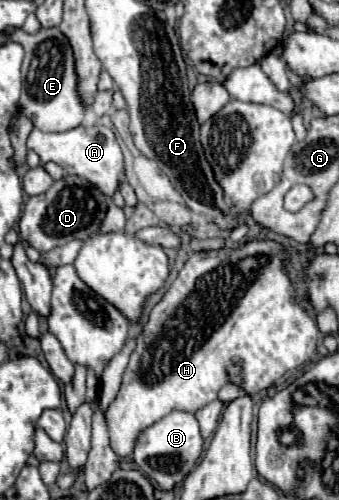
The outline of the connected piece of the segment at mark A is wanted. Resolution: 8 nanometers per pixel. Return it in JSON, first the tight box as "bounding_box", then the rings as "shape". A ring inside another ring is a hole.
{"bounding_box":[27,126,123,196],"shape":[[[77,126],[67,132],[41,132],[37,128],[31,130],[27,138],[27,148],[35,150],[41,158],[41,162],[55,162],[65,172],[77,174],[89,182],[93,182],[99,190],[105,190],[105,194],[113,196],[119,184],[119,174],[123,172],[123,154],[115,140],[115,134],[111,128],[105,126]]]}

